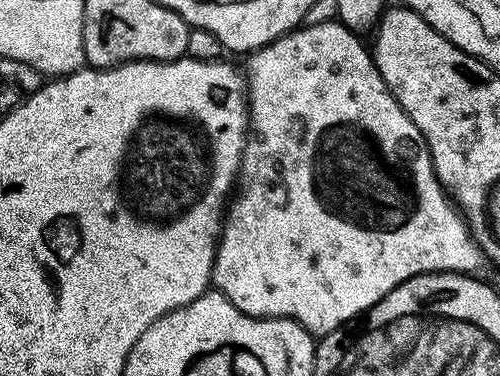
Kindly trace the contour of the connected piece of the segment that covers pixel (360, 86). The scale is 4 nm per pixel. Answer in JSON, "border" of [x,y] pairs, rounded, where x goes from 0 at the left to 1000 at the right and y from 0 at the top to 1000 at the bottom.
{"border":[[[678,51],[648,53],[642,64],[616,64],[574,85],[570,96],[560,96],[546,117],[536,117],[530,128],[520,128],[514,138],[502,141],[494,152],[496,191],[492,181],[492,263],[496,271],[496,306],[500,311],[500,351],[508,364],[498,370],[488,386],[488,415],[480,426],[480,463],[476,471],[476,497],[468,511],[468,529],[462,535],[460,551],[454,556],[446,598],[440,612],[440,636],[432,654],[432,684],[424,699],[424,742],[430,774],[440,777],[468,814],[476,814],[476,824],[484,824],[494,840],[524,840],[530,846],[566,846],[572,851],[594,851],[614,883],[626,888],[646,888],[664,883],[668,875],[690,862],[694,851],[710,851],[714,840],[726,840],[738,819],[750,814],[772,782],[780,782],[780,771],[788,771],[788,761],[796,761],[804,750],[812,750],[820,739],[828,739],[836,729],[852,729],[854,723],[924,723],[930,729],[958,726],[960,702],[964,705],[964,673],[954,649],[944,641],[944,628],[936,620],[936,598],[928,593],[928,577],[920,572],[914,545],[906,543],[896,513],[876,484],[872,455],[864,439],[860,420],[860,399],[852,388],[852,378],[844,367],[844,356],[836,346],[836,335],[828,335],[828,324],[820,324],[820,314],[804,293],[804,282],[796,282],[796,271],[780,250],[780,239],[772,229],[772,218],[764,218],[764,207],[752,184],[752,168],[744,160],[744,141],[732,125],[714,88],[702,85],[690,64],[680,61]]]}

